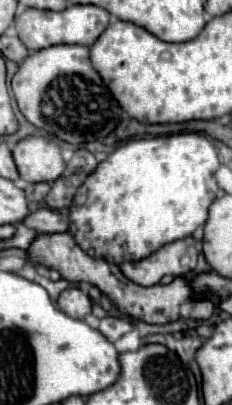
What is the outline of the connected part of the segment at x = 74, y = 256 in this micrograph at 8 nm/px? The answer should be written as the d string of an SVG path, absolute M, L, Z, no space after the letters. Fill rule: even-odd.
M63 232L63 234L41 234L37 236L37 240L31 244L29 248L29 258L41 264L47 264L49 268L59 270L59 274L69 280L69 282L89 282L93 286L97 286L101 292L105 292L113 304L133 316L139 318L143 322L149 324L165 324L177 318L199 318L199 320L207 320L213 310L215 304L211 300L191 300L191 288L189 288L189 280L185 278L175 278L171 284L163 286L163 284L155 284L155 286L139 286L133 280L129 280L127 276L123 276L121 268L117 264L109 264L105 260L95 260L91 256L87 256L71 238L71 234Z

